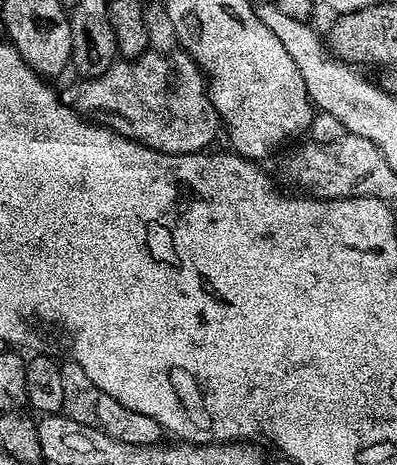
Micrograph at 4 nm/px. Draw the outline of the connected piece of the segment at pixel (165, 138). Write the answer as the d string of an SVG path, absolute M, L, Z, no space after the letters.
M148 49L137 58L118 58L116 63L94 79L84 77L76 80L69 87L67 102L70 107L86 119L100 123L102 127L110 127L115 133L133 139L137 143L147 145L161 153L176 155L196 155L204 152L217 139L217 130L222 130L221 118L217 115L215 105L209 96L207 76L201 70L197 60L183 49L171 52Z

